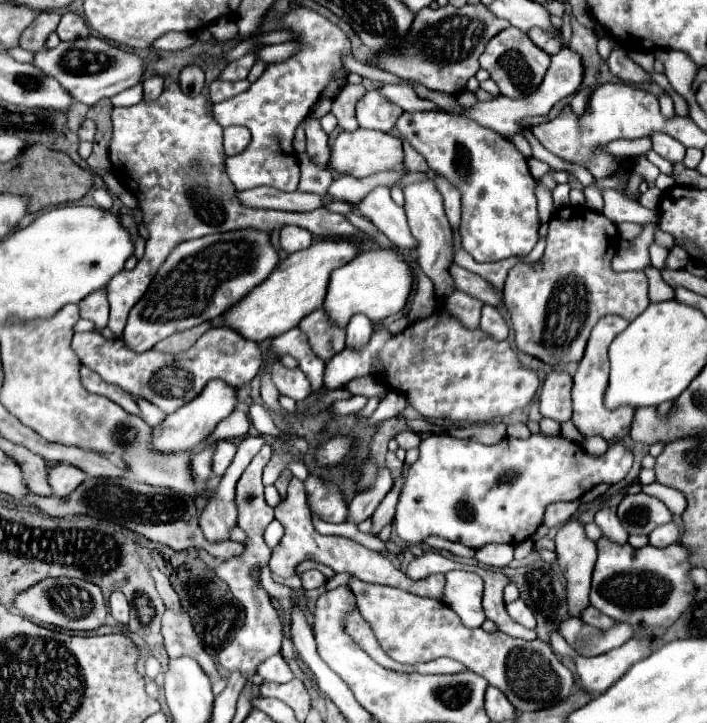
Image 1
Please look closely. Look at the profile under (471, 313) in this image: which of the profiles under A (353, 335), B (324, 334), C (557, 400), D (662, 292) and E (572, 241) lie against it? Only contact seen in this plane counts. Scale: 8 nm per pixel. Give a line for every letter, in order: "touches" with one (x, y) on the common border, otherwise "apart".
A: apart
B: apart
C: apart
D: apart
E: apart

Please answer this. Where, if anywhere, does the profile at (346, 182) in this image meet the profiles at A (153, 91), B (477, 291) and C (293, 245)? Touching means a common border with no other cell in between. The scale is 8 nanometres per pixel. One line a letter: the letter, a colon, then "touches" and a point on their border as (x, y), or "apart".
A: apart
B: apart
C: apart

